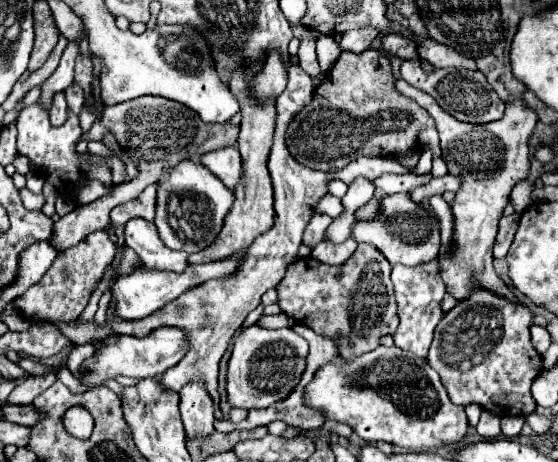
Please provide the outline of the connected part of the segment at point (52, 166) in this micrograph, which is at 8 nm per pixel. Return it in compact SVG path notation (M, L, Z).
M36 102L32 106L26 106L20 116L18 116L18 154L26 156L34 168L44 176L48 184L52 184L60 196L72 198L82 184L90 180L100 180L106 186L112 186L112 172L108 172L108 164L104 160L94 162L90 152L78 154L76 152L76 142L82 136L78 116L68 108L68 120L62 126L52 126L48 120L48 110Z

